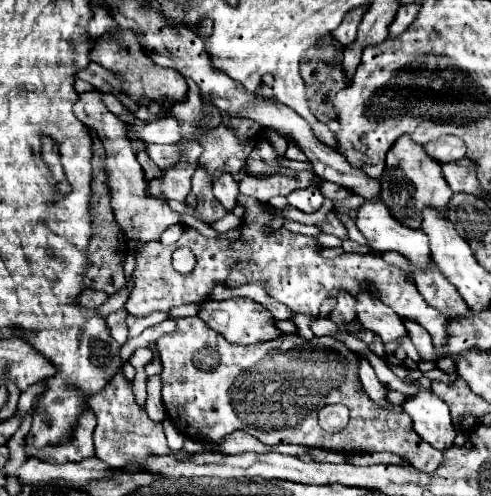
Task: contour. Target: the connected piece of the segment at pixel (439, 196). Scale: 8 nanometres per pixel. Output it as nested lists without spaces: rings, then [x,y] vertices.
[[[400,137],[400,141],[396,141],[396,145],[388,151],[386,169],[380,175],[380,185],[382,185],[384,205],[388,207],[392,217],[396,217],[396,221],[400,221],[402,225],[406,225],[410,229],[420,229],[422,209],[426,209],[426,207],[434,207],[440,213],[440,217],[446,219],[446,209],[448,209],[448,201],[452,197],[452,191],[448,189],[448,185],[440,173],[440,165],[436,161],[432,161],[424,153],[424,147],[416,145],[410,137]]]

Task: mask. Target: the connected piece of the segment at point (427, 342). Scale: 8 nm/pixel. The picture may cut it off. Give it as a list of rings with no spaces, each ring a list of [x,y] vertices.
[[[404,319],[404,325],[406,325],[406,331],[408,331],[412,343],[416,345],[420,357],[426,361],[434,361],[436,359],[434,357],[434,345],[432,345],[432,339],[426,333],[426,329],[422,325],[414,325],[410,319]]]

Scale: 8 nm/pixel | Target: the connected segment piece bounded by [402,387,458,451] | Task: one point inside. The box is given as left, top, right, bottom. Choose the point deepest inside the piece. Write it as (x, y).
(430, 414)

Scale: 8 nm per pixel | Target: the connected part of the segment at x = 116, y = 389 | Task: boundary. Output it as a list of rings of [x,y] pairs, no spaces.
[[[118,373],[106,389],[94,393],[88,399],[90,409],[96,413],[98,425],[94,431],[94,447],[96,457],[108,465],[120,469],[120,465],[132,465],[132,461],[144,461],[148,455],[164,455],[166,453],[166,439],[162,431],[162,423],[150,421],[140,405],[136,405],[132,395],[132,385]]]

